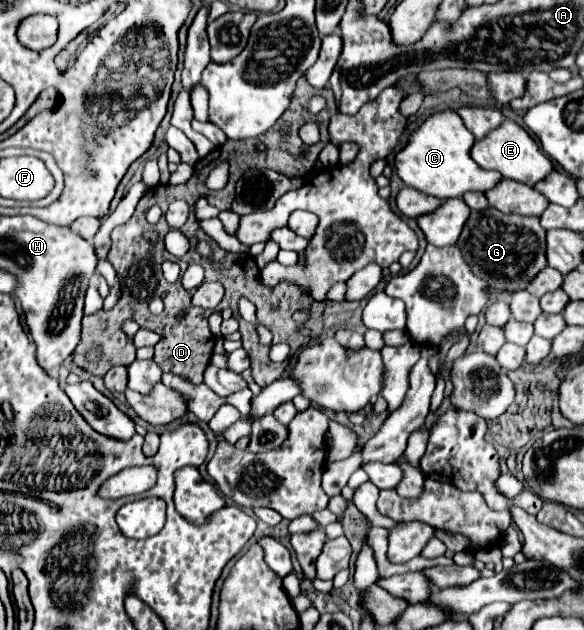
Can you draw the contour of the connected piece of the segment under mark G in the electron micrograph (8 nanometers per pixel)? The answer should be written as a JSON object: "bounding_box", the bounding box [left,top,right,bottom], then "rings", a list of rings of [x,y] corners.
{"bounding_box":[458,207,546,293],"rings":[[[494,207],[488,211],[472,211],[472,219],[464,225],[458,239],[458,247],[480,279],[498,293],[516,293],[528,287],[528,283],[546,267],[546,231],[538,217],[506,215]]]}

